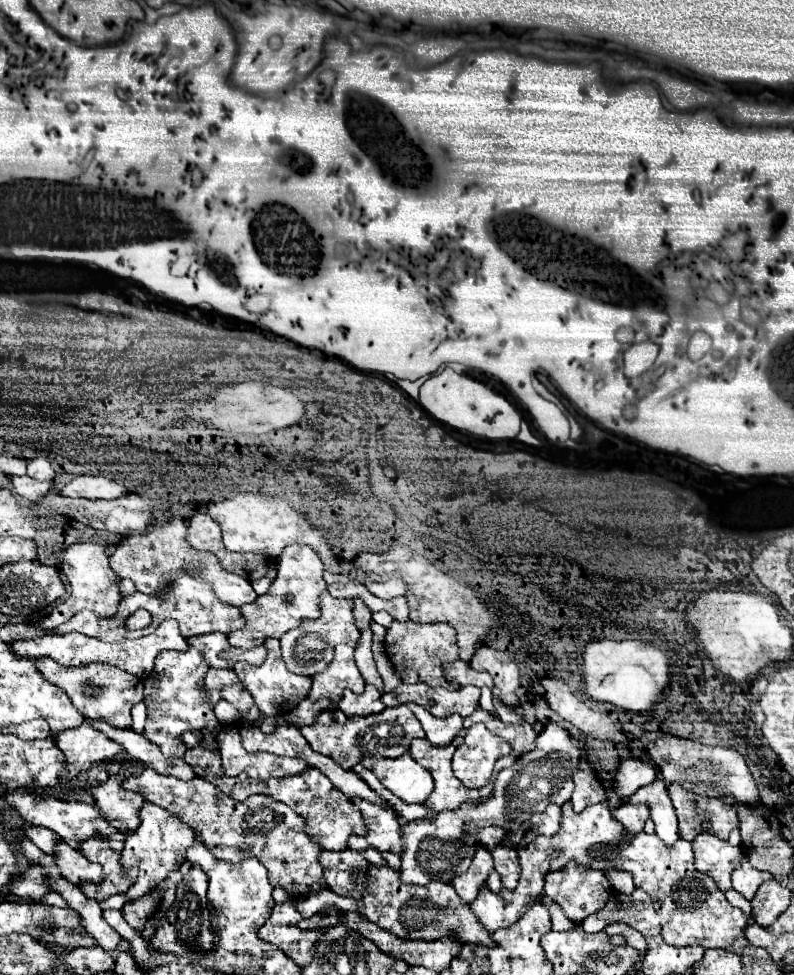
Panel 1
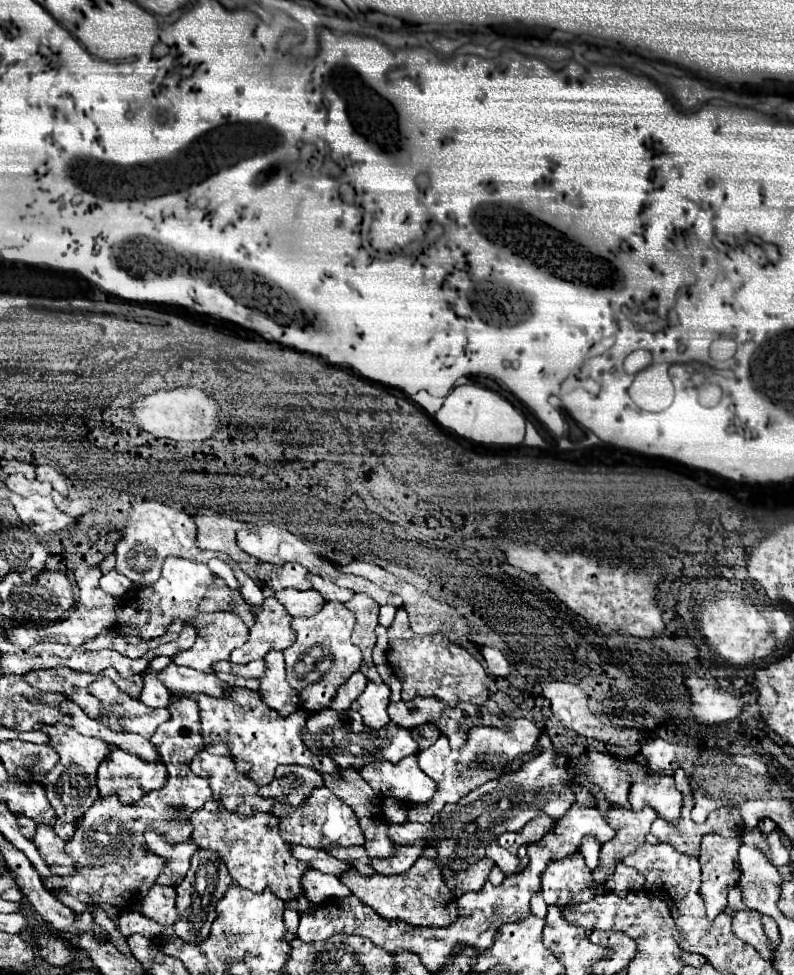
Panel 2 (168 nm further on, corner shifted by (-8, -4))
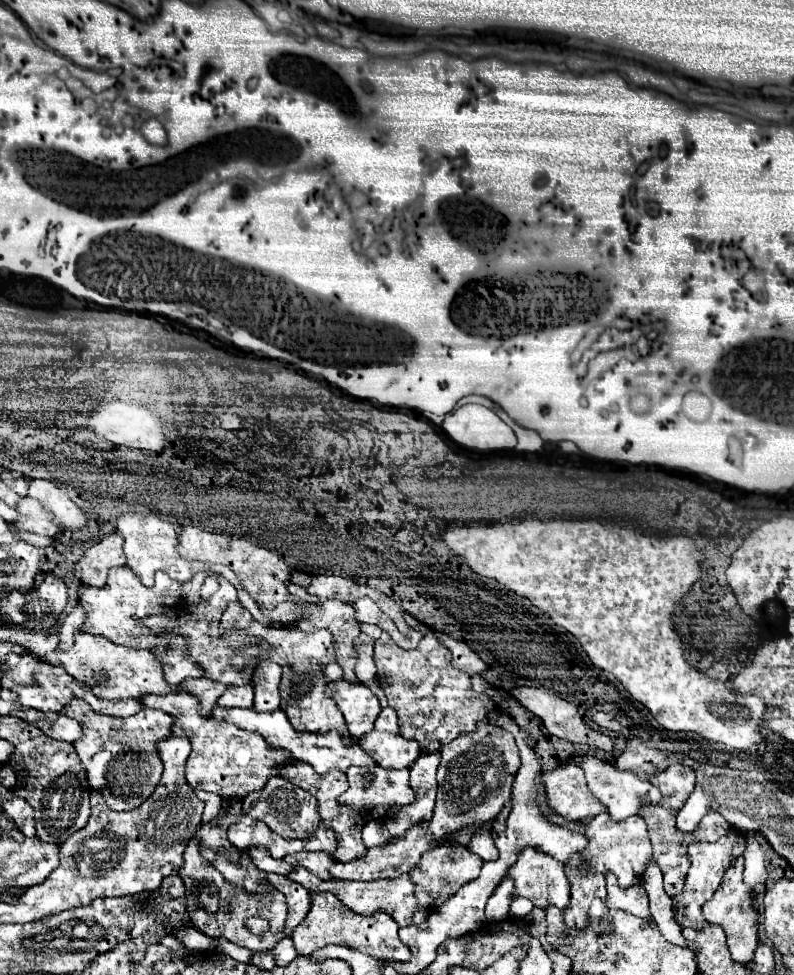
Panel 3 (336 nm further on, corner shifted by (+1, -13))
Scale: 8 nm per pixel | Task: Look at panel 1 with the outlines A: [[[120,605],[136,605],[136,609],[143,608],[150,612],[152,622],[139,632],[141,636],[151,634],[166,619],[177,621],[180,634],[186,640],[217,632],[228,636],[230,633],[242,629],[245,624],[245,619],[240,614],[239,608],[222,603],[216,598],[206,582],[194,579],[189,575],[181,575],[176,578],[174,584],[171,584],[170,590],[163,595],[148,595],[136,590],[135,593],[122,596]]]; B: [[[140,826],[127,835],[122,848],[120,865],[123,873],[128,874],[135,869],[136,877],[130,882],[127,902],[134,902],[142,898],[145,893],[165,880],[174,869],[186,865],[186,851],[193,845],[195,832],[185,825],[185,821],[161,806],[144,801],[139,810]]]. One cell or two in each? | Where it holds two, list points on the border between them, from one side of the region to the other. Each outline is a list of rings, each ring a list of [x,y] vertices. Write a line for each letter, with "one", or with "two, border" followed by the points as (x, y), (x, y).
A: one
B: one

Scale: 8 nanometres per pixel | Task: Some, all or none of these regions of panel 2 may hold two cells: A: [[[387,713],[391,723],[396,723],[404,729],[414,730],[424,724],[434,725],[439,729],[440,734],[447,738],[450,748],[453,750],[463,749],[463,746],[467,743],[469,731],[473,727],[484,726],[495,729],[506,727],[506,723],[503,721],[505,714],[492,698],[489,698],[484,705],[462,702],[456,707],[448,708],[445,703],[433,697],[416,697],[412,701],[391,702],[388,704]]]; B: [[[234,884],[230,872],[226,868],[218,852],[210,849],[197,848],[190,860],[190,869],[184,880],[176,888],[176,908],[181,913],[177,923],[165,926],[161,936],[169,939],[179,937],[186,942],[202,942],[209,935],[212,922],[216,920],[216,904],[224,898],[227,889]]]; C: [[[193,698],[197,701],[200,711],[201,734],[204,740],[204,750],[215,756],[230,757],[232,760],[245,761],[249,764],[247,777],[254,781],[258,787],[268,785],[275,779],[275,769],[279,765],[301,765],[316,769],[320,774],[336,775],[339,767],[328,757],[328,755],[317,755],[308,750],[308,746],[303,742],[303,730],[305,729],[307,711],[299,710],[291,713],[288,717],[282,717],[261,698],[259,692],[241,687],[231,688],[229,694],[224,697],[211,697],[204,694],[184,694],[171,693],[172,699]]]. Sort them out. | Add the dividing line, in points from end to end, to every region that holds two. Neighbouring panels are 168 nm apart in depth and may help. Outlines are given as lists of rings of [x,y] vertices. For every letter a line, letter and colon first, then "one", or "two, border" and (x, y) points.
A: one
B: one
C: one

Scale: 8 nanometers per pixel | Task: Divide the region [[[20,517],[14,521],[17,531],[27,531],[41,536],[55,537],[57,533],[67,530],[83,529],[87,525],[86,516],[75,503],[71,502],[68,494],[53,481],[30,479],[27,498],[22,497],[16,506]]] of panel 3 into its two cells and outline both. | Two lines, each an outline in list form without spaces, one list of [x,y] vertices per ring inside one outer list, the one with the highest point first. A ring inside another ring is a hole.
[[[30,479],[28,496],[39,500],[43,507],[54,515],[54,521],[61,532],[76,531],[87,525],[85,513],[71,502],[68,494],[53,481]]]
[[[22,497],[16,510],[20,513],[18,520],[13,523],[17,531],[27,531],[46,537],[55,537],[61,532],[54,521],[54,515],[36,498]]]

